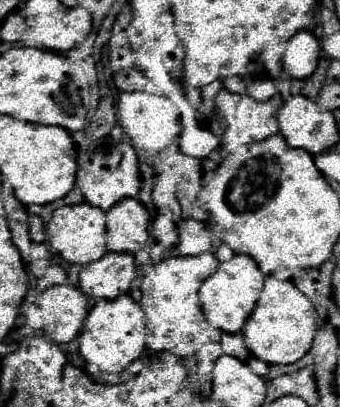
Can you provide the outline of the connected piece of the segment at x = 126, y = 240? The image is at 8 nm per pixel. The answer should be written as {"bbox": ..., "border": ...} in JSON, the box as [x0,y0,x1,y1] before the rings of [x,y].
{"bbox":[107,198,149,254],"border":[[[125,198],[107,212],[107,250],[137,254],[147,242],[149,212],[137,198]]]}

